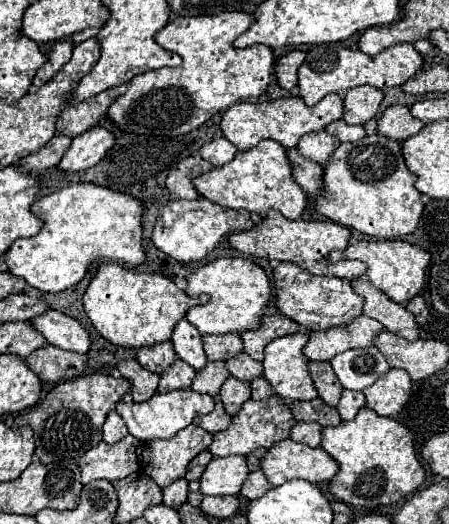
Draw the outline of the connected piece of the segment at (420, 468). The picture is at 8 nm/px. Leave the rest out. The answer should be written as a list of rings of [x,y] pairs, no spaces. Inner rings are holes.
[[[361,408],[359,414],[335,428],[323,428],[321,448],[339,462],[339,474],[331,480],[331,494],[353,506],[393,504],[417,492],[425,482],[425,466],[413,448],[413,434],[401,422]]]

